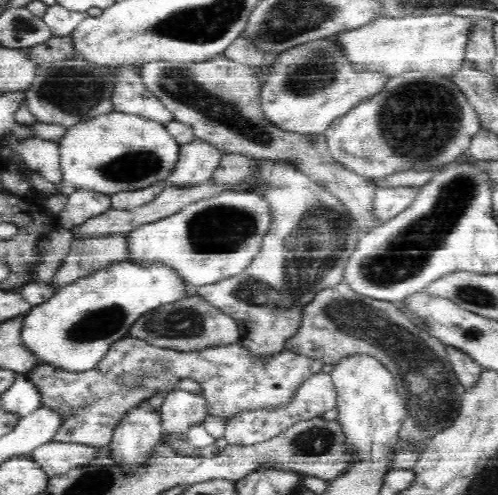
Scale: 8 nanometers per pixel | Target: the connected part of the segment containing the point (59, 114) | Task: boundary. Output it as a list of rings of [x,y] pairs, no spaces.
[[[78,56],[39,66],[35,80],[25,90],[25,104],[37,122],[64,125],[66,128],[111,113],[111,94],[115,70],[119,66],[100,66]]]

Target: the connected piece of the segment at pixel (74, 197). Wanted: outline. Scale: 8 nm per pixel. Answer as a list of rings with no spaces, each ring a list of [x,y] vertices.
[[[76,190],[67,196],[67,202],[58,214],[59,225],[68,230],[80,226],[89,218],[111,209],[111,195],[92,190]]]

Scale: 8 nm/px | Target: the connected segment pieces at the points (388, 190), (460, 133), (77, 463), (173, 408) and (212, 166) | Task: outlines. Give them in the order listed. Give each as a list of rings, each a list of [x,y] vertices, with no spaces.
[[[378,186],[374,194],[372,209],[378,221],[384,222],[394,218],[403,210],[406,210],[412,200],[416,198],[420,187],[399,186],[399,187],[380,187]]]
[[[417,70],[402,72],[398,76],[390,77],[386,86],[374,97],[367,98],[366,101],[359,102],[354,109],[350,109],[344,116],[337,118],[325,130],[325,139],[328,145],[330,156],[344,165],[346,169],[360,176],[369,179],[381,179],[391,176],[394,173],[404,172],[408,169],[442,169],[444,165],[455,164],[458,160],[462,160],[467,155],[472,137],[480,132],[482,128],[480,119],[476,114],[476,109],[468,100],[468,97],[454,84],[450,77],[438,73],[425,73]]]
[[[52,440],[31,450],[29,456],[49,477],[55,477],[87,465],[102,452],[103,446],[92,446],[91,443]]]
[[[176,390],[164,399],[160,411],[162,435],[159,444],[167,445],[172,437],[186,437],[192,425],[203,424],[208,413],[204,394]]]
[[[196,138],[180,147],[179,160],[175,162],[175,168],[164,181],[167,186],[202,184],[213,176],[221,158],[221,151],[215,143]]]

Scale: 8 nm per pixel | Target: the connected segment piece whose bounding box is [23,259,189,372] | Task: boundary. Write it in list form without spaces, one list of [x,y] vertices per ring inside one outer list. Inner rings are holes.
[[[120,260],[112,266],[98,270],[87,278],[77,279],[69,286],[56,291],[42,305],[32,305],[28,312],[28,322],[24,322],[24,342],[33,354],[40,354],[40,364],[58,366],[62,370],[82,372],[96,367],[110,350],[113,342],[127,336],[128,331],[144,314],[172,305],[188,295],[188,284],[180,278],[176,268],[168,267],[166,263],[132,263],[132,260]]]

